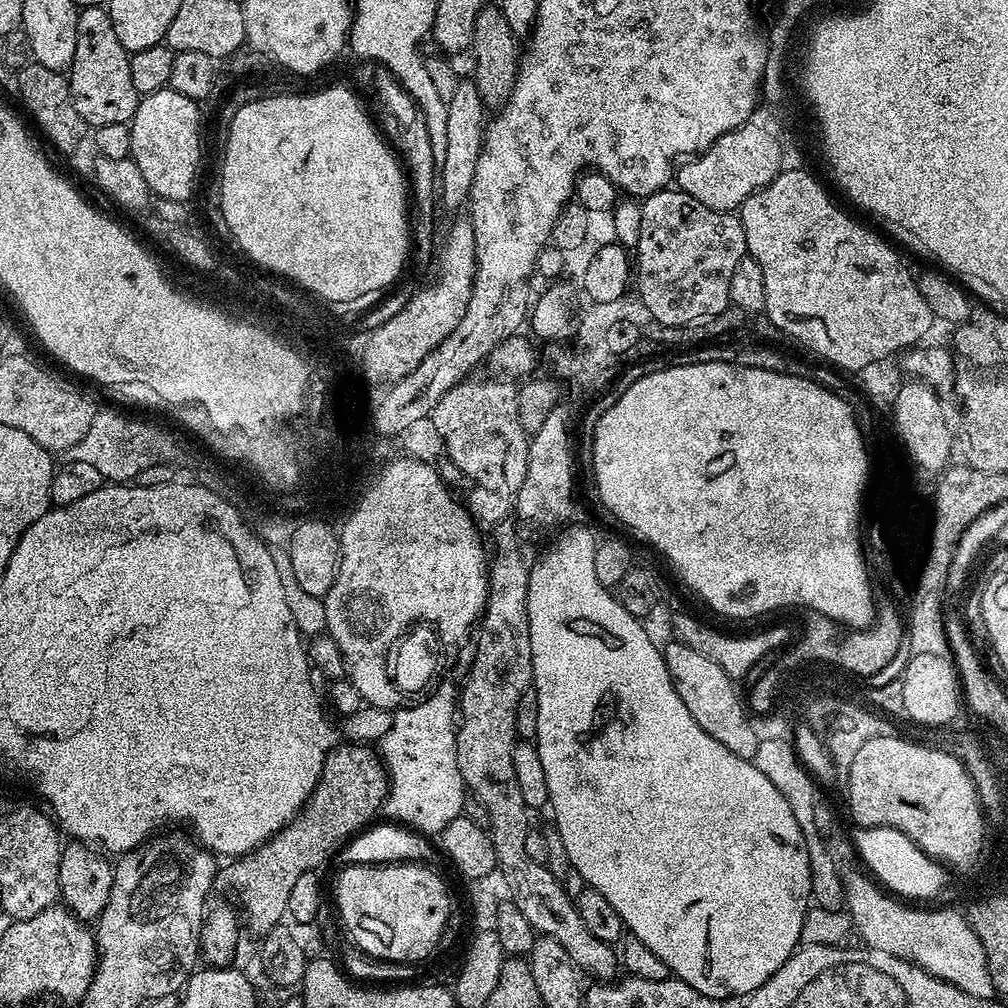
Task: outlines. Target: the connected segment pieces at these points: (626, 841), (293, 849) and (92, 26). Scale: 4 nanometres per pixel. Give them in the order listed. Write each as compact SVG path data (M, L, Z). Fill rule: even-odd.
M573 530L572 536L564 539L564 544L556 547L556 552L550 553L548 560L537 559L531 565L528 586L528 614L529 614L529 630L530 630L530 651L533 654L532 666L532 682L531 687L536 690L538 698L538 730L536 731L536 739L534 741L538 750L538 758L542 758L542 770L546 770L546 786L548 787L548 804L552 808L552 816L556 819L554 831L562 838L562 846L566 846L566 854L568 861L572 864L573 873L578 877L581 876L587 887L598 890L598 894L602 894L602 898L606 898L606 902L610 902L610 906L614 906L614 910L618 910L618 914L622 918L625 929L631 935L637 936L646 946L650 946L650 950L654 950L654 954L658 954L658 958L662 958L662 962L666 962L669 973L675 979L686 982L694 990L698 990L702 994L706 994L711 1000L727 1001L727 996L747 997L753 992L757 992L764 983L769 980L780 967L791 958L792 953L796 951L801 943L800 935L802 934L802 922L805 914L808 913L810 907L810 897L812 895L811 888L811 866L809 864L809 856L807 844L803 838L803 832L798 826L798 821L794 818L794 811L790 808L789 802L766 778L766 774L762 770L756 768L752 760L743 760L738 758L738 754L730 754L730 750L726 750L726 746L722 746L722 742L714 742L714 738L710 738L710 734L706 734L706 730L702 730L702 726L698 726L698 722L694 722L694 714L690 714L690 710L686 710L686 706L682 703L682 698L678 698L678 690L674 690L674 682L670 678L670 670L664 661L663 651L652 641L652 636L643 628L641 621L630 614L630 611L620 605L617 597L613 595L609 589L602 586L602 582L598 582L598 573L592 569L592 554L594 551L594 541L587 537L586 530Z
M351 742L341 743L341 748L339 746L333 747L331 751L329 751L328 756L324 760L324 765L322 766L322 774L318 778L318 782L314 786L314 790L310 794L310 798L306 801L303 808L301 808L300 813L296 815L295 818L291 820L288 825L283 828L279 834L276 836L271 836L266 843L261 844L259 848L256 849L255 852L249 852L247 856L243 858L233 859L231 862L225 863L228 864L219 869L216 874L216 882L214 885L215 891L220 892L229 892L230 895L233 896L234 899L237 900L238 903L244 907L244 914L242 912L243 919L248 919L248 928L250 931L256 935L256 938L262 938L265 936L271 928L281 923L288 916L288 907L290 906L290 893L294 891L294 885L298 883L298 878L302 878L302 874L306 874L307 872L316 872L320 870L320 867L323 866L324 863L327 862L328 859L331 858L332 855L339 853L341 849L343 849L344 845L348 843L349 839L361 830L369 827L377 819L376 811L379 813L384 806L384 799L388 796L388 769L377 749L375 747L366 745L366 744L353 744Z
M107 7L79 9L78 42L74 42L74 58L67 77L74 110L78 110L85 125L98 129L131 121L142 97L134 90L130 79L130 53L118 42Z

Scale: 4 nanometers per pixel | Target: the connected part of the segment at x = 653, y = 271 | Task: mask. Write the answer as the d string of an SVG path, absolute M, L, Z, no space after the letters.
M672 186L643 197L640 209L642 210L642 226L640 227L641 236L634 249L634 280L637 285L640 283L640 300L644 303L645 310L656 319L655 323L666 328L681 328L684 324L703 322L725 312L730 306L730 277L733 276L738 262L742 262L742 258L748 255L746 230L742 230L739 215L736 212L723 212L722 210L714 210L710 206L702 206L702 202L698 202L698 198L690 198L690 194L679 191Z

